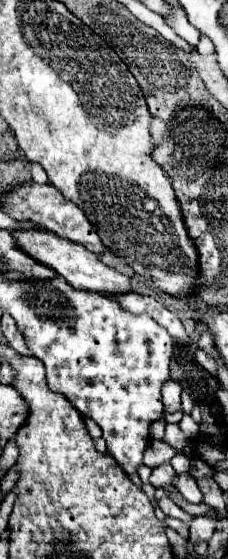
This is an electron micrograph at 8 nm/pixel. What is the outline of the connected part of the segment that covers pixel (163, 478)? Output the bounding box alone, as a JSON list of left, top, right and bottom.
[149,462,175,488]

